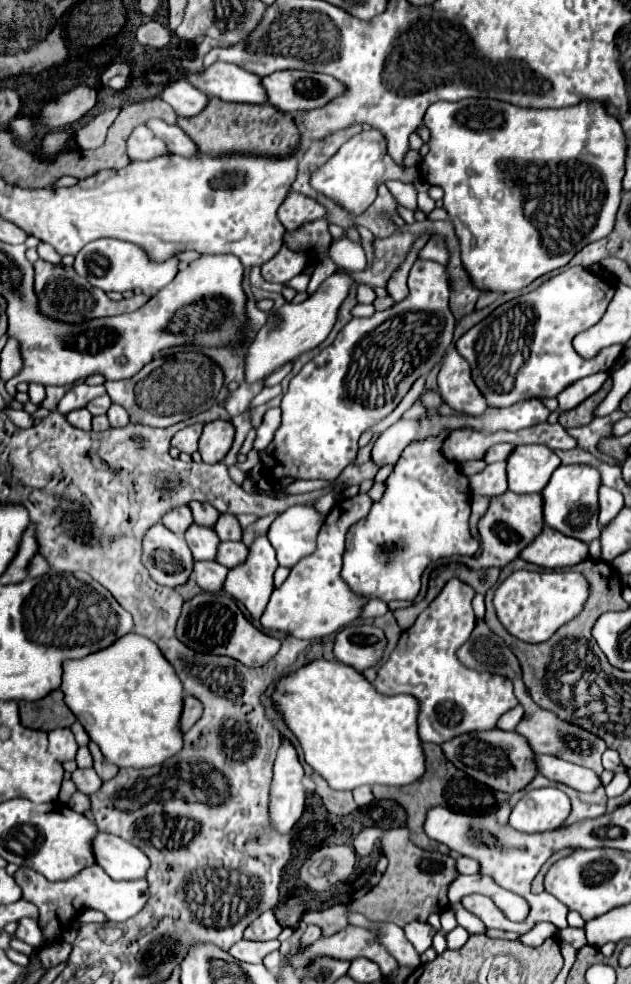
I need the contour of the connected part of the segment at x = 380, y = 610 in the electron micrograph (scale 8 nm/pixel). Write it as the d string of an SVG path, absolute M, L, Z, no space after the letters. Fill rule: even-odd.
M369 600L363 608L361 608L361 618L377 618L383 616L387 612L387 604L383 600Z

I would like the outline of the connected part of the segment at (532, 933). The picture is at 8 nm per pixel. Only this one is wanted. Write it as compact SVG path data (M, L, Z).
M537 922L529 932L519 936L519 940L527 946L539 946L539 944L543 944L545 938L555 936L555 934L557 934L557 928L551 922Z

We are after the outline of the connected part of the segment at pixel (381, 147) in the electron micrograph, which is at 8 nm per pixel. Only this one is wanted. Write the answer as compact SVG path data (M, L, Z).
M369 130L347 140L339 148L339 152L311 176L311 186L317 192L337 200L343 208L347 208L351 214L357 216L359 212L365 212L365 208L373 204L379 184L387 182L389 178L401 182L413 182L417 178L417 172L413 168L405 168L405 170L399 168L387 154L385 136L379 130Z

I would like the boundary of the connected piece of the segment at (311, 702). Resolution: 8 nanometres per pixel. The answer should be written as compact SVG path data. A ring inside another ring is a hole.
M313 660L283 678L273 700L299 738L307 764L335 790L357 786L407 786L423 778L425 752L417 732L419 700L409 694L383 696L355 668Z

